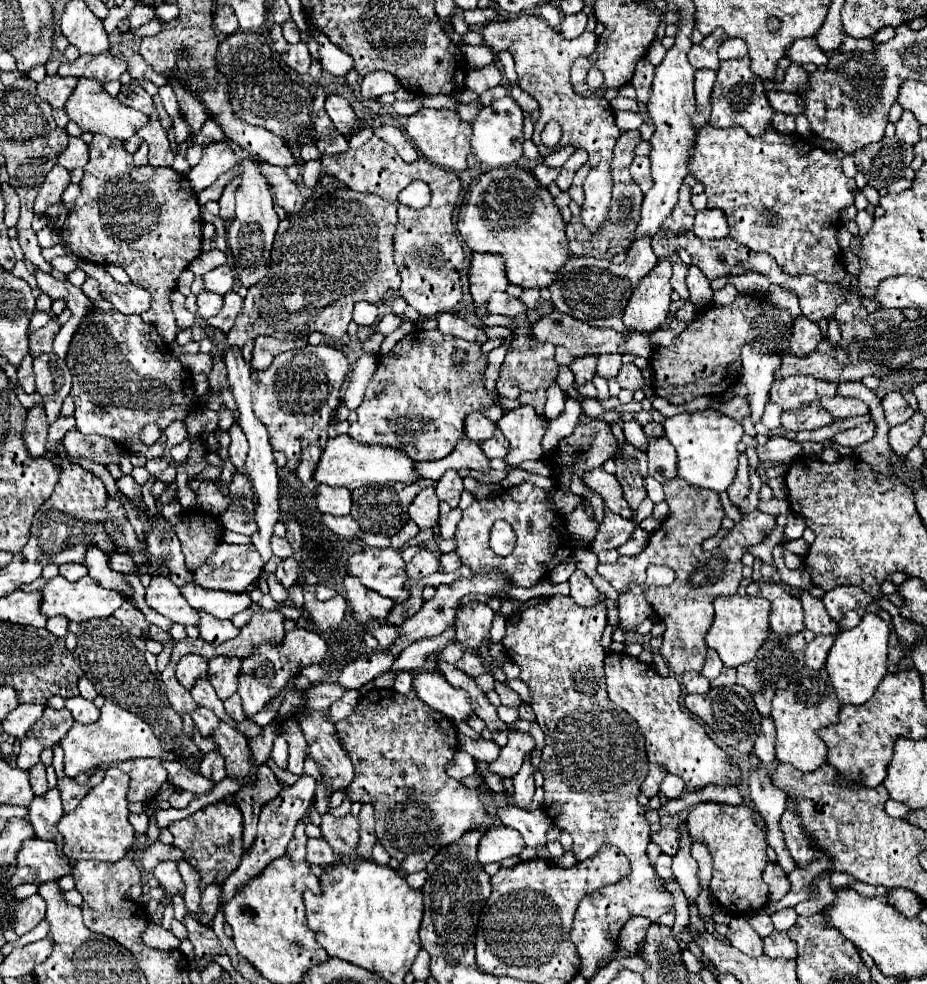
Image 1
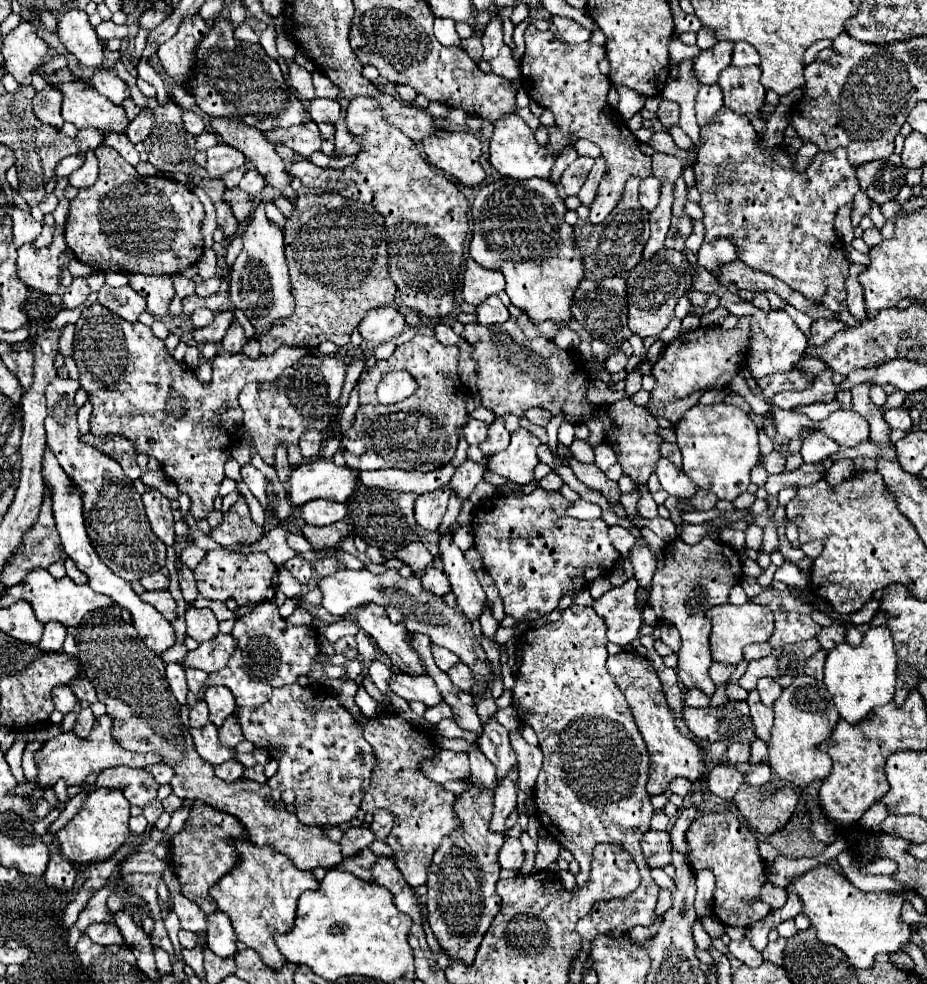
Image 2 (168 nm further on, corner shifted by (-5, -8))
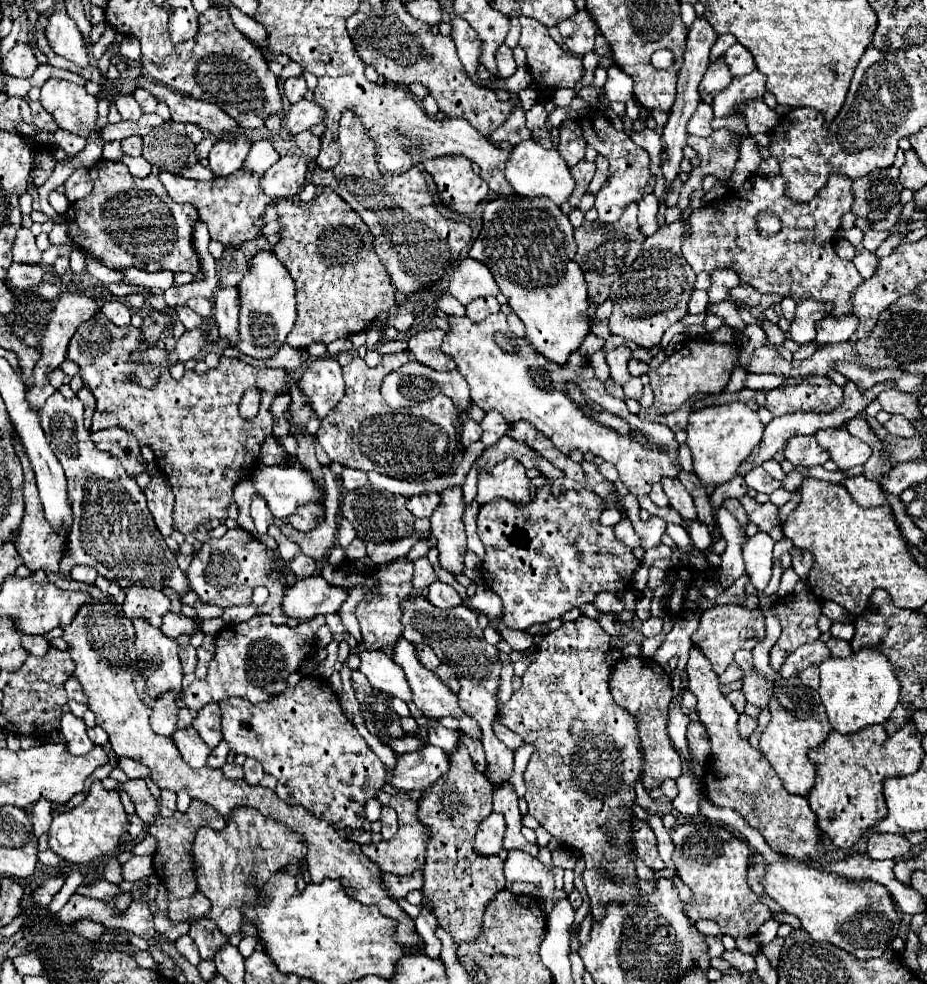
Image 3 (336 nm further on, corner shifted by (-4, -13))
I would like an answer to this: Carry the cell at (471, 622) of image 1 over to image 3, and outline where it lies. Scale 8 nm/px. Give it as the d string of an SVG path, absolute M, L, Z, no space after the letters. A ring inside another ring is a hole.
M453 487L441 493L441 503L431 515L431 535L437 539L439 565L451 575L461 575L465 569L463 557L467 553L467 541L461 519L463 511L461 487Z

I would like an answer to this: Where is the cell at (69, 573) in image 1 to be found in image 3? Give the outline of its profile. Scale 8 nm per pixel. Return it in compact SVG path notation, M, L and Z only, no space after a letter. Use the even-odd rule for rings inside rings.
M73 567L71 569L71 579L73 581L81 581L85 585L93 585L95 579L97 579L97 573L91 567Z

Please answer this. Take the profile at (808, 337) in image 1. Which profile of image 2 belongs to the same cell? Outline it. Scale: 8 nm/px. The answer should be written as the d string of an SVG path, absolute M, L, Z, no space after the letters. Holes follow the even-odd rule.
M824 318L824 320L816 320L812 324L812 338L808 340L810 346L820 346L826 340L830 340L838 330L844 330L846 324L838 318Z

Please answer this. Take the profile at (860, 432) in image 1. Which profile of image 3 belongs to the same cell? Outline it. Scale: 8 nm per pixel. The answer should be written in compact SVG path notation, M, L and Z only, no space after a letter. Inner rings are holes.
M795 435L785 445L785 459L793 465L813 467L823 465L829 459L829 451L817 443L815 435Z

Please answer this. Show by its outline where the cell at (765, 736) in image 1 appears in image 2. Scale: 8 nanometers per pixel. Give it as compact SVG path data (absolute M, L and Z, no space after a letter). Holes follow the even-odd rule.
M756 690L750 692L750 696L748 696L748 706L750 706L750 716L752 716L752 720L754 720L754 726L756 726L756 734L758 734L764 742L768 742L768 738L770 738L768 732L772 730L772 720L774 720L772 708L768 708L768 706L762 704L762 700L760 700L760 696L758 696Z

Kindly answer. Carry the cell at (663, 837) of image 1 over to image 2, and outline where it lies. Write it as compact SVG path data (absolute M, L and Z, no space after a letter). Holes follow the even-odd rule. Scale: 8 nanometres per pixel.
M648 830L644 834L644 840L640 842L644 860L650 868L662 868L670 864L670 850L668 850L668 832L654 832Z

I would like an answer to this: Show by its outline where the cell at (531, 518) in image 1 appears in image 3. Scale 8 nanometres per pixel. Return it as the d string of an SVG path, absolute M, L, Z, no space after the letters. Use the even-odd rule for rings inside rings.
M543 487L545 497L535 497L523 509L511 505L507 499L493 499L479 509L477 533L485 545L483 579L503 601L503 623L509 629L529 629L535 623L549 623L559 619L573 607L591 603L601 591L619 591L629 587L633 571L639 561L631 555L623 543L613 535L613 527L603 527L599 515L603 511L601 499L591 491L567 491L559 497L551 493L551 487Z

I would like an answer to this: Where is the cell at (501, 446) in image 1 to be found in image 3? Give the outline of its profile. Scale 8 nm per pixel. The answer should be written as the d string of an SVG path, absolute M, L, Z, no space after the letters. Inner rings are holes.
M487 413L479 425L483 429L481 443L485 447L493 447L503 435L507 435L507 429L509 429L507 421L503 421L503 417L499 417L499 413Z

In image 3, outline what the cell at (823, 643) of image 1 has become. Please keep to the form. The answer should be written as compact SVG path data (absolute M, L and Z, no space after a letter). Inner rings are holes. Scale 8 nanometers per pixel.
M807 667L805 671L799 673L799 679L803 679L803 683L811 689L819 689L819 667Z

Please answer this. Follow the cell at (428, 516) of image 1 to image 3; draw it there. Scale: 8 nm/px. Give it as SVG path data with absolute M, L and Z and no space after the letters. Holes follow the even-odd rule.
M423 493L423 495L415 495L407 499L407 509L417 517L417 519L425 519L431 517L435 507L439 505L441 495L439 493Z

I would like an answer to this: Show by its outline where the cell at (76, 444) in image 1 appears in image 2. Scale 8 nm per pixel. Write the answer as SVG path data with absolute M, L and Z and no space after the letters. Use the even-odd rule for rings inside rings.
M86 434L82 436L84 442L92 444L94 448L98 448L100 452L112 456L116 462L120 462L120 466L124 468L126 476L136 480L140 478L140 468L136 464L136 450L132 448L132 442L124 436L92 436L92 434Z

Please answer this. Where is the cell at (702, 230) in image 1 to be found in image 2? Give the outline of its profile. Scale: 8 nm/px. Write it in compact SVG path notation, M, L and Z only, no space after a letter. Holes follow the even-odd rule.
M724 238L716 242L704 242L698 250L698 264L716 278L720 276L720 268L734 260L736 260L736 248Z

